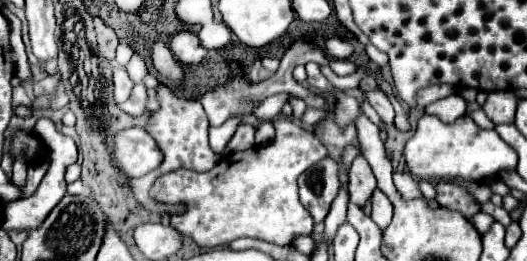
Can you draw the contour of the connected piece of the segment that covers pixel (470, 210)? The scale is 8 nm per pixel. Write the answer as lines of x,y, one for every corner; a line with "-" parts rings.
433,183
435,189
437,189
437,203
441,207
449,207
449,209
455,209
459,213
463,213
467,219
471,219
475,213
479,213
479,203
477,199
465,191
463,187
457,187
453,183

